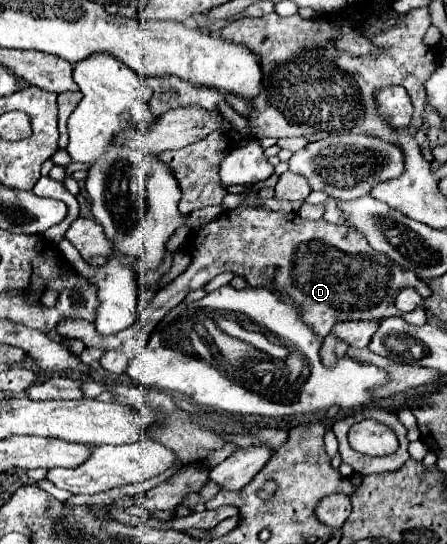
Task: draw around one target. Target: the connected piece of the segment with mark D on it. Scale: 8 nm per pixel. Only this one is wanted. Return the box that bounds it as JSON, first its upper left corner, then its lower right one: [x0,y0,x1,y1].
[56,208,428,374]

